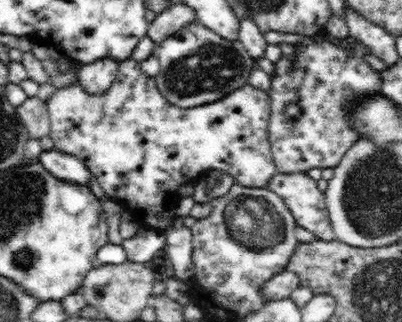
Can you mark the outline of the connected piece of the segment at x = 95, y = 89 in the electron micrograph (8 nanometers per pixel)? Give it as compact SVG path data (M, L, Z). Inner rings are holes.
M103 57L93 64L81 65L78 80L88 93L104 93L111 88L111 83L118 74L119 64L111 57Z

